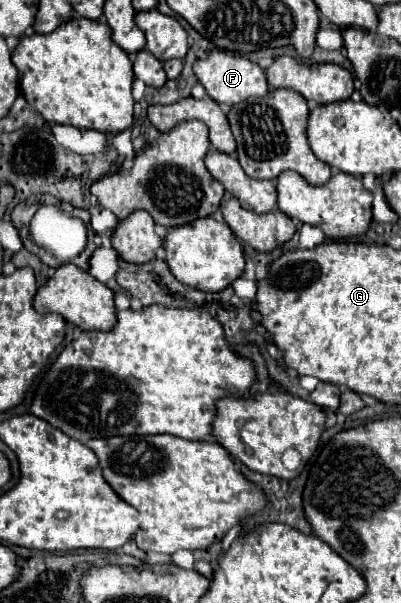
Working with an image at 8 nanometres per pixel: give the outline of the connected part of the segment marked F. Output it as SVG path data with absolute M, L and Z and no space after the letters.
M212 50L208 60L198 60L194 64L194 72L196 72L200 84L206 88L208 96L224 106L234 106L240 100L246 100L250 96L262 98L262 96L268 96L268 92L270 92L266 72L258 64L254 64L242 56L226 54L224 50Z

